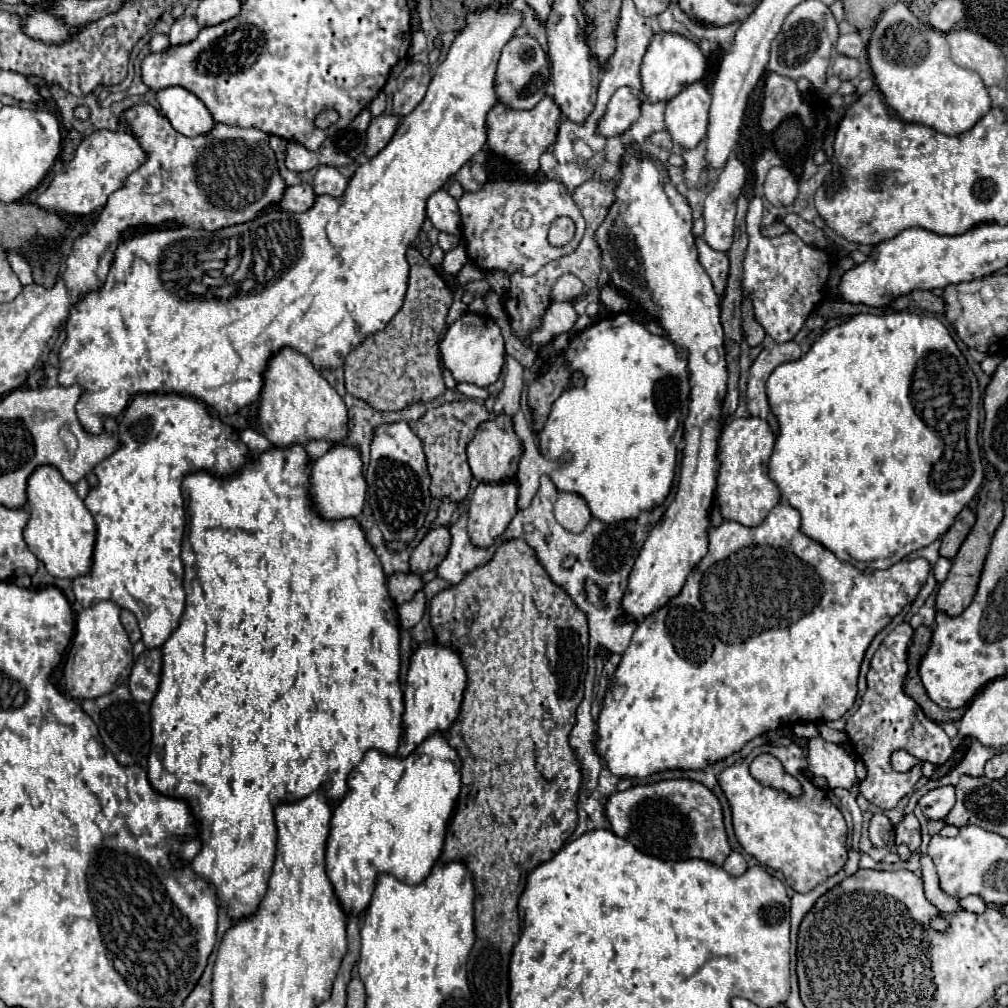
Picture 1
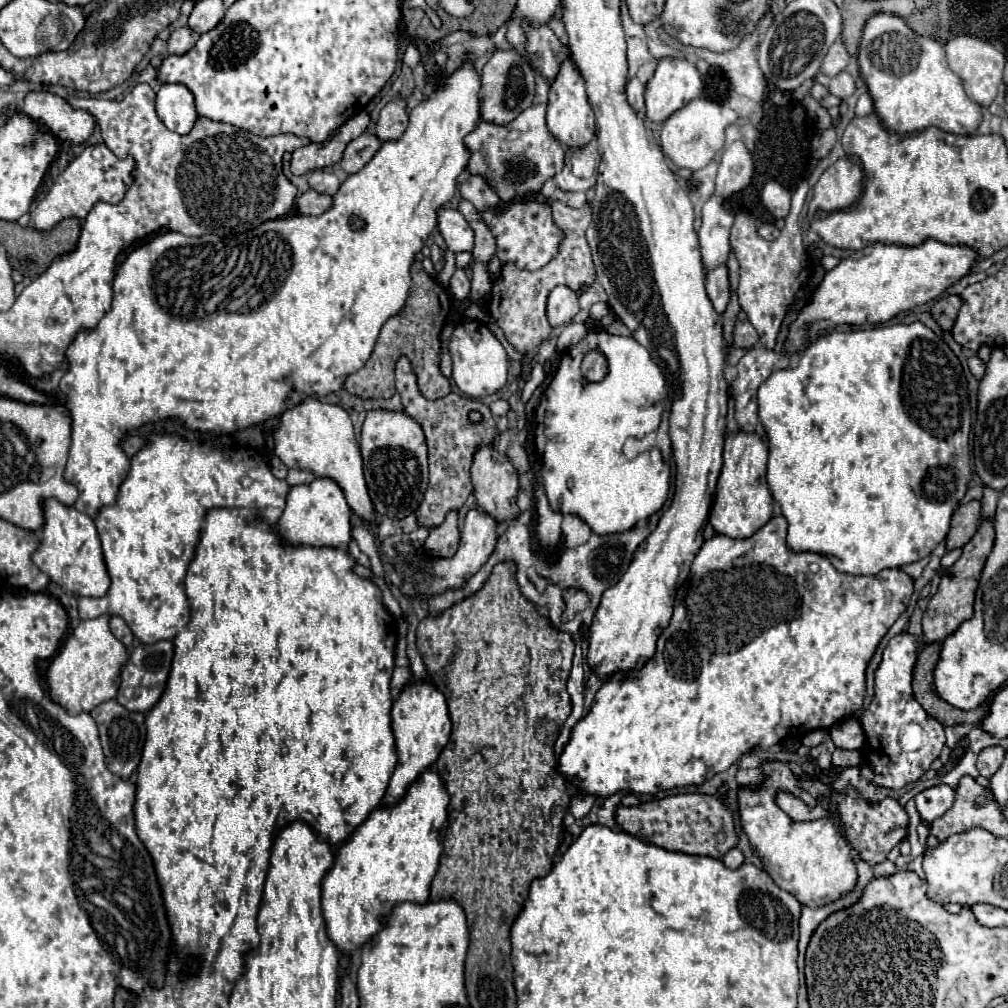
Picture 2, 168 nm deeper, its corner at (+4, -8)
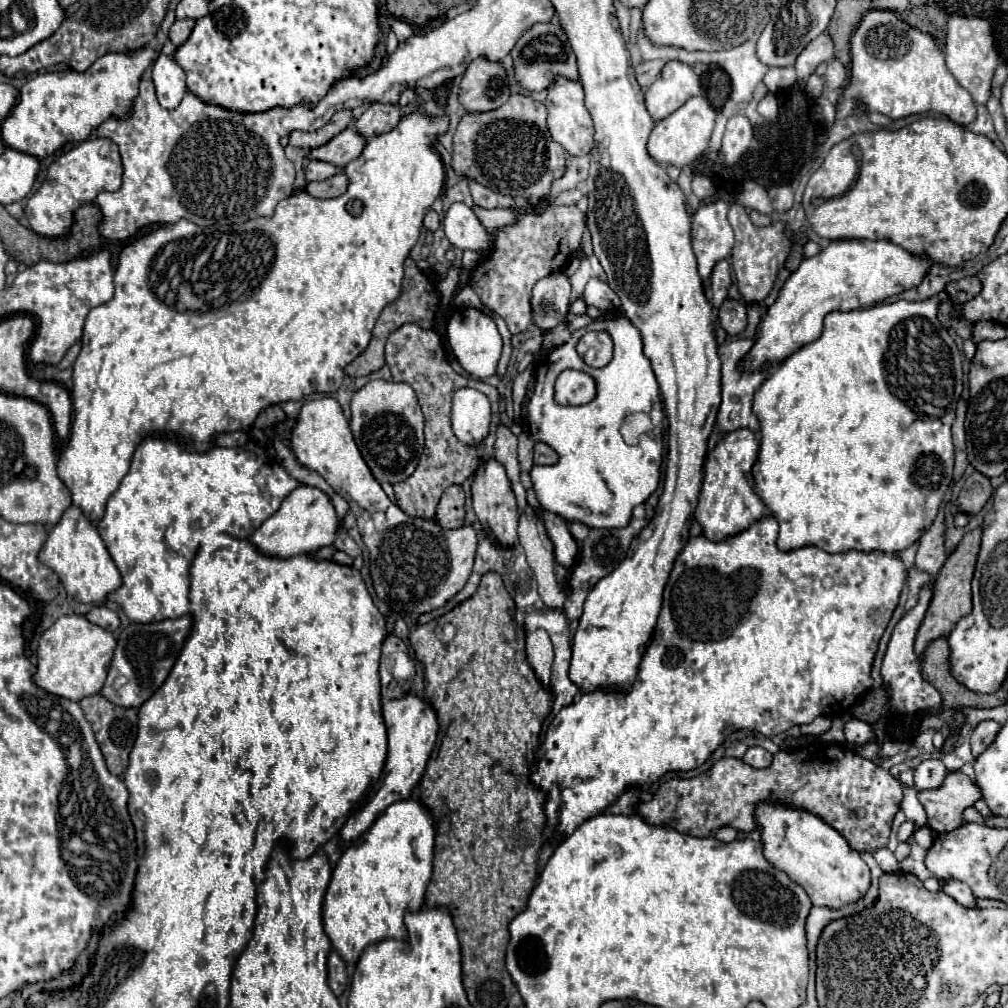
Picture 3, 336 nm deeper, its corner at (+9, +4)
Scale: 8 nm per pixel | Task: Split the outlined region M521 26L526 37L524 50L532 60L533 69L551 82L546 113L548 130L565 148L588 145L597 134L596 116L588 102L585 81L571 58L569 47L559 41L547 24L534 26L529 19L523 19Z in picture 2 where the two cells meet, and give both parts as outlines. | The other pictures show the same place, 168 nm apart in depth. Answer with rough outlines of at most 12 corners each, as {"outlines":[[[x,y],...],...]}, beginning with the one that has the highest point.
{"outlines":[[[547,24],[521,26],[533,69],[552,82],[571,56]],[[571,56],[550,83],[546,122],[565,148],[597,134]]]}

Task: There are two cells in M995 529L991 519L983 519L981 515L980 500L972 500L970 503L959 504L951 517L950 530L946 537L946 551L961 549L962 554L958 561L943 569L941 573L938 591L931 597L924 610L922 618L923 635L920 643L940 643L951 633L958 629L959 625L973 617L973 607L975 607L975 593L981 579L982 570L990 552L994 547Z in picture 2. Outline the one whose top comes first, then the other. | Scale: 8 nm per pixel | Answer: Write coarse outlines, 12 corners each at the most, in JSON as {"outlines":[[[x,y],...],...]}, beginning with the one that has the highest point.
{"outlines":[[[980,500],[959,504],[946,551],[961,549],[982,520]],[[982,518],[928,601],[920,643],[936,642],[973,617],[975,593],[994,547]]]}

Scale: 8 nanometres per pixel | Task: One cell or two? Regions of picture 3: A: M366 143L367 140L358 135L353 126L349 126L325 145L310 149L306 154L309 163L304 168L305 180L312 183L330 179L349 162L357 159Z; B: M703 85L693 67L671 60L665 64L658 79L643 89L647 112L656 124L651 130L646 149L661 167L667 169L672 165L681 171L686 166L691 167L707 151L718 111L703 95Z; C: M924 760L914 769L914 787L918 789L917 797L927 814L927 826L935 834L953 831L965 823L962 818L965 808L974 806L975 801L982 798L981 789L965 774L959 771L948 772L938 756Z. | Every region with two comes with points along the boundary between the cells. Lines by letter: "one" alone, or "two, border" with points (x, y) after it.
A: two, border (309, 160), (324, 160), (340, 169)
B: two, border (702, 95), (691, 96), (656, 124)
C: two, border (947, 771), (939, 786), (918, 790)

